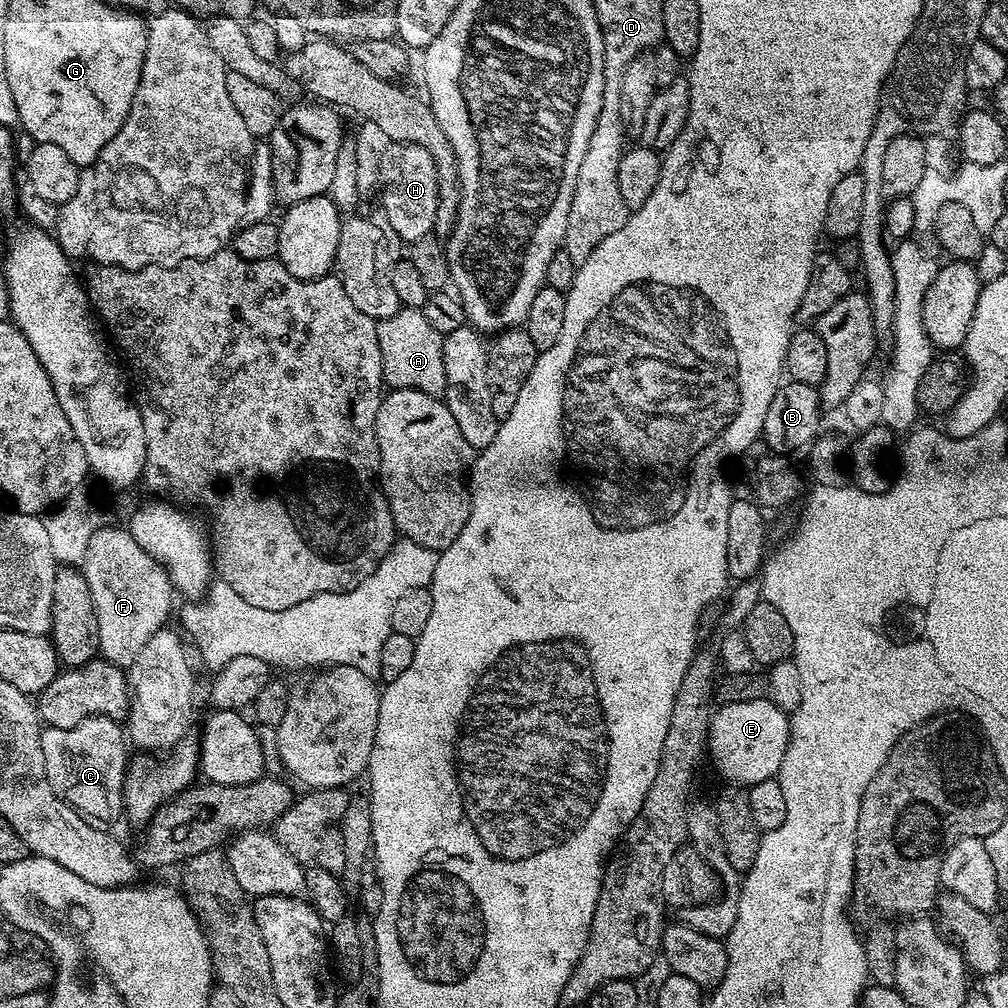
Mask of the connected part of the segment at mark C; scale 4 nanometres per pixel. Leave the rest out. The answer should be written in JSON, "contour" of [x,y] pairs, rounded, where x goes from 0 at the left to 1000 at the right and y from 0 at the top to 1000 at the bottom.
{"contour":[[[91,710],[69,724],[45,721],[40,731],[42,752],[46,752],[46,772],[70,802],[88,814],[103,819],[123,810],[123,771],[129,761],[128,739],[124,723],[116,715]]]}

